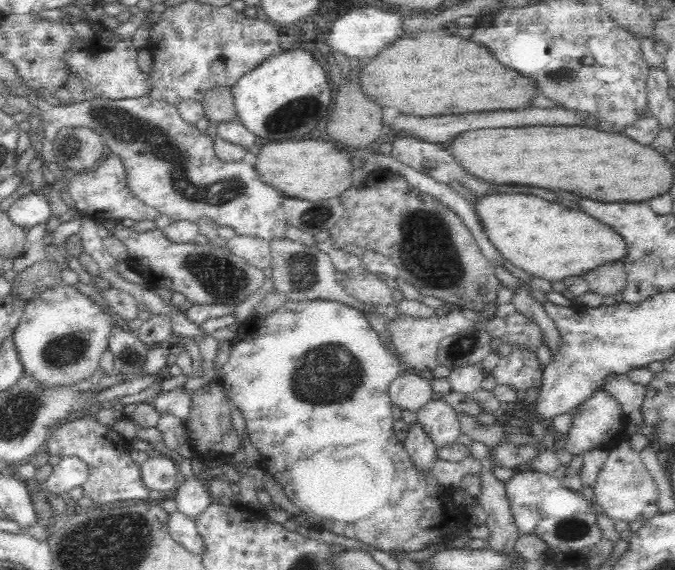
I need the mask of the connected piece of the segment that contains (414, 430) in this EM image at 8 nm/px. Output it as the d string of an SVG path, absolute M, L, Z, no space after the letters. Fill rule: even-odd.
M420 421L409 424L404 445L421 468L432 468L437 445Z

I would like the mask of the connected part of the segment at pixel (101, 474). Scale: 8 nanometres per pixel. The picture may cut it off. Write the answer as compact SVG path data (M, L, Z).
M86 416L76 421L57 425L49 436L48 447L50 455L54 459L63 456L76 455L88 467L88 478L84 484L68 491L70 498L78 500L82 497L90 497L95 504L115 504L118 501L158 501L174 498L176 489L153 490L142 479L141 466L128 457L130 442L125 440L116 430L108 426L102 426Z

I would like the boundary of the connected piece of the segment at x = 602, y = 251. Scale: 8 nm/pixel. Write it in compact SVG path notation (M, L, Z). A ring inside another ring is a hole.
M530 194L480 196L475 213L500 256L550 282L580 276L598 266L623 262L631 252L627 240L608 223L602 224L582 210Z

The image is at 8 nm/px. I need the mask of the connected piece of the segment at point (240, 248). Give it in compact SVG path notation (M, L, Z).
M236 234L231 237L226 246L232 253L240 255L254 266L262 268L271 266L269 240L259 238L258 235Z

